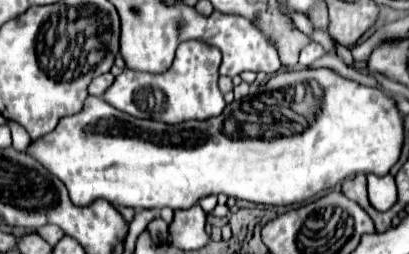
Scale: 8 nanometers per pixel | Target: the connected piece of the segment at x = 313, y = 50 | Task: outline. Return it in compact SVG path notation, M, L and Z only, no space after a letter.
M308 44L302 52L300 52L300 64L302 66L310 66L316 58L320 58L324 54L324 48L320 44Z

